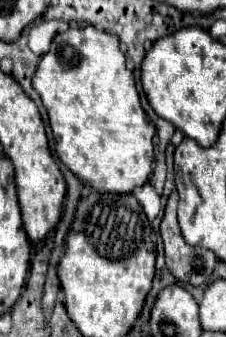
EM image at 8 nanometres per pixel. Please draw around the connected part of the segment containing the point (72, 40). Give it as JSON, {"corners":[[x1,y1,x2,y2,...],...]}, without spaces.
{"corners":[[86,26,84,30,68,28,60,32,50,50,40,58,38,70,32,78,34,90,40,94,48,110,52,136,56,140,56,154,62,164,74,172,84,184,98,192,132,194,134,188,144,186,154,168,154,136,156,124,146,116,134,84,134,74,126,66,126,56,120,50,118,38]]}

